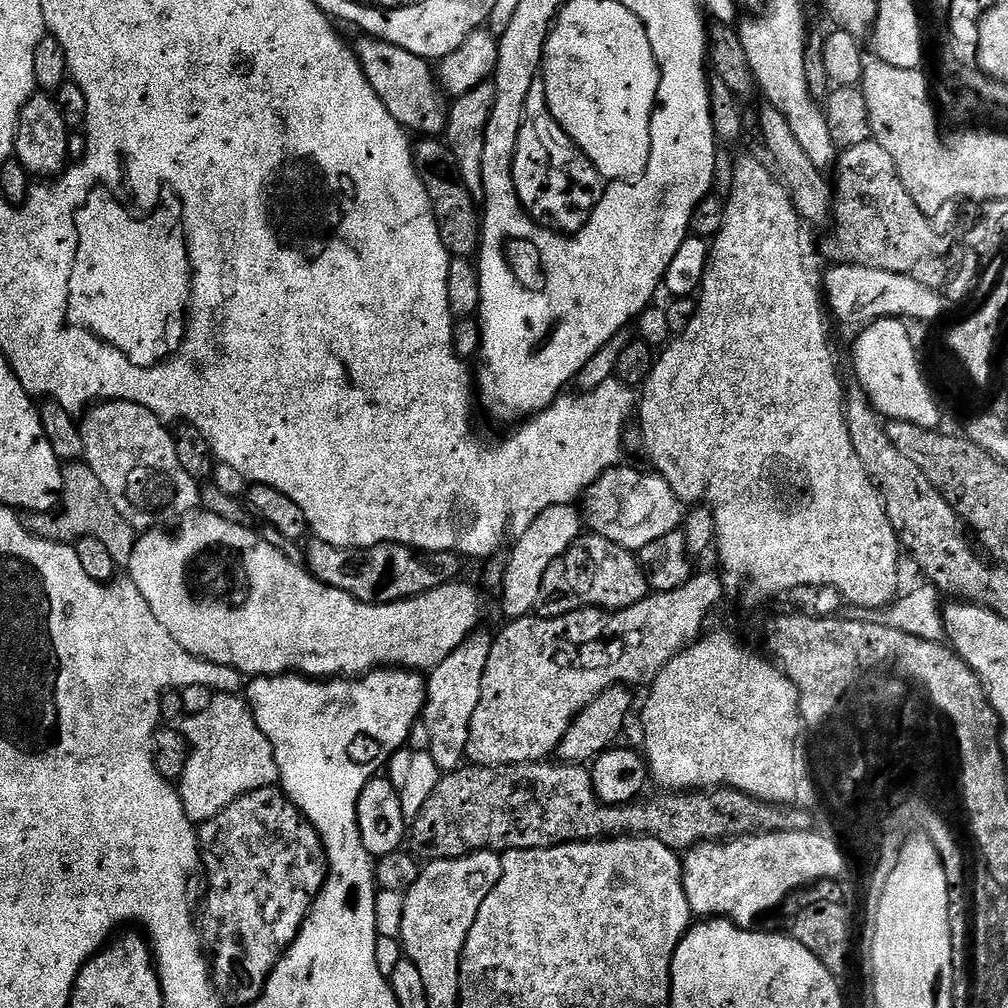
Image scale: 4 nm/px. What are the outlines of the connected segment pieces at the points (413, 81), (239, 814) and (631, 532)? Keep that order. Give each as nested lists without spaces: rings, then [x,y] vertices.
[[[360,38],[354,49],[354,55],[368,80],[368,85],[378,94],[382,106],[390,110],[390,114],[405,129],[416,134],[440,134],[445,131],[446,120],[436,113],[436,96],[432,93],[434,76],[424,68],[425,63],[420,57],[402,50],[398,46],[388,44],[375,38]]]
[[[273,786],[271,788],[263,788],[262,790],[254,790],[250,794],[246,794],[242,798],[238,798],[235,800],[233,804],[230,806],[226,806],[225,808],[222,809],[222,811],[217,814],[214,818],[210,818],[209,820],[205,820],[203,824],[199,825],[198,828],[198,843],[200,846],[200,859],[202,861],[202,872],[204,868],[204,872],[206,875],[208,875],[208,897],[205,898],[204,900],[204,913],[201,914],[199,913],[198,916],[198,935],[202,941],[203,947],[207,949],[209,952],[212,951],[212,958],[210,956],[210,975],[212,977],[212,983],[214,985],[214,988],[217,993],[225,1001],[227,999],[229,1000],[230,1003],[232,1004],[244,1004],[244,1006],[250,1006],[260,995],[263,994],[264,992],[264,987],[266,986],[266,982],[270,978],[270,974],[273,972],[274,969],[276,969],[276,963],[279,962],[280,959],[283,958],[285,952],[288,951],[288,947],[296,941],[298,938],[300,931],[302,930],[302,926],[308,921],[308,915],[312,913],[312,907],[315,904],[315,900],[319,896],[319,892],[323,888],[324,881],[326,880],[328,876],[328,864],[327,864],[327,856],[324,853],[324,848],[323,844],[320,841],[319,834],[315,831],[315,829],[312,828],[312,823],[309,820],[304,819],[304,815],[302,815],[297,808],[295,808],[292,805],[292,800],[281,790],[279,787]]]
[[[617,466],[602,473],[588,487],[582,497],[582,515],[595,535],[623,548],[639,550],[681,527],[686,515],[685,505],[659,474],[648,472]]]

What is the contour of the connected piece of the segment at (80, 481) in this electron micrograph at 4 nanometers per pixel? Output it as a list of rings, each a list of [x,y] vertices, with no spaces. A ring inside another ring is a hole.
[[[83,462],[69,463],[63,469],[63,473],[64,489],[60,492],[58,507],[51,514],[33,512],[25,515],[22,520],[24,529],[31,536],[37,536],[40,540],[49,540],[54,544],[68,544],[71,546],[81,543],[76,534],[88,534],[88,532],[98,534],[98,530],[100,530],[106,542],[101,542],[99,547],[106,554],[114,554],[111,561],[113,565],[127,566],[134,554],[134,546],[138,536],[118,514],[118,510],[114,510],[106,490],[102,490],[102,482],[98,482],[98,478],[94,478],[94,474],[90,471],[88,465]],[[60,532],[66,532],[66,536],[60,534]]]

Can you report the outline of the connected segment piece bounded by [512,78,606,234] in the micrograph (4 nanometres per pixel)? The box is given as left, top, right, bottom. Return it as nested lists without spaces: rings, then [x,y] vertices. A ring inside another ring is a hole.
[[[537,78],[524,102],[524,117],[518,130],[518,142],[512,155],[512,185],[520,206],[537,225],[549,224],[560,234],[575,234],[584,227],[598,206],[606,181],[582,150],[558,126],[550,114],[544,81]]]

